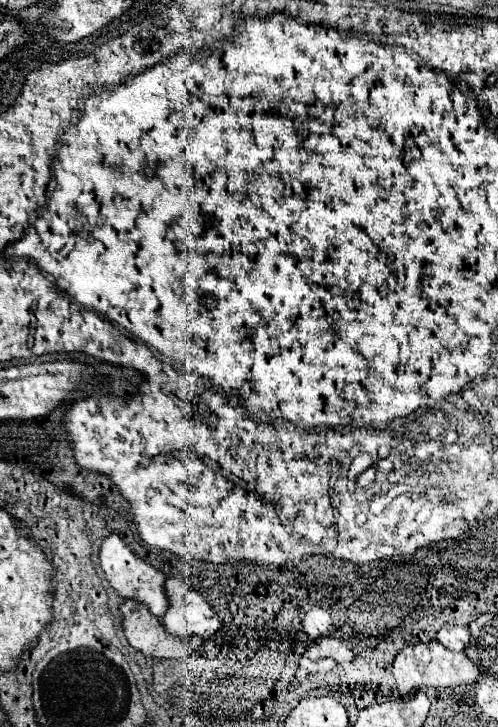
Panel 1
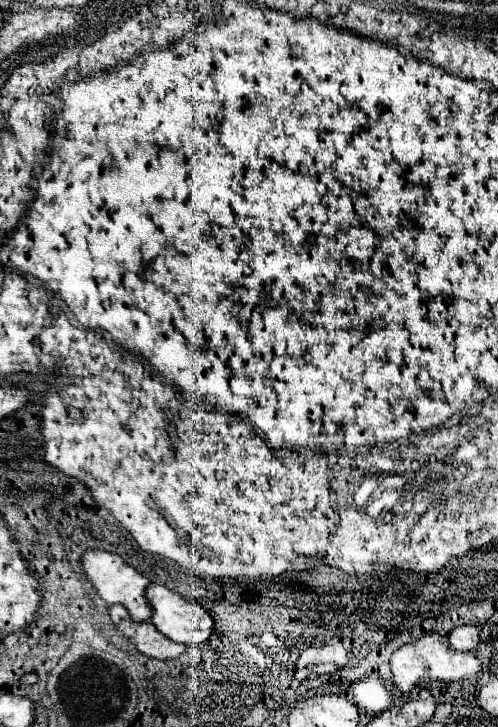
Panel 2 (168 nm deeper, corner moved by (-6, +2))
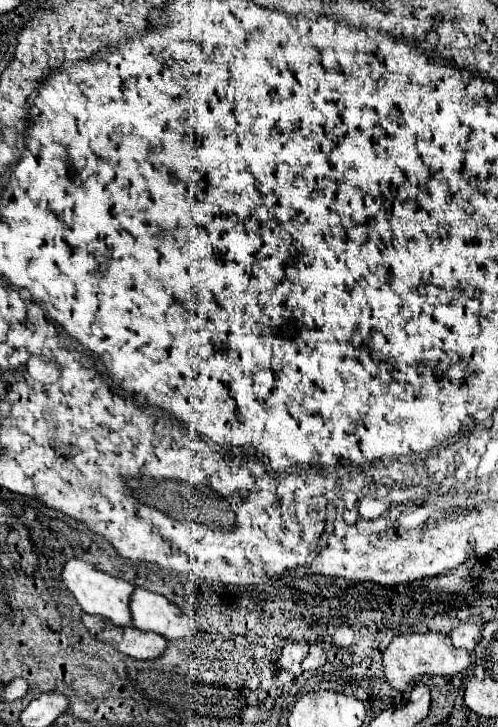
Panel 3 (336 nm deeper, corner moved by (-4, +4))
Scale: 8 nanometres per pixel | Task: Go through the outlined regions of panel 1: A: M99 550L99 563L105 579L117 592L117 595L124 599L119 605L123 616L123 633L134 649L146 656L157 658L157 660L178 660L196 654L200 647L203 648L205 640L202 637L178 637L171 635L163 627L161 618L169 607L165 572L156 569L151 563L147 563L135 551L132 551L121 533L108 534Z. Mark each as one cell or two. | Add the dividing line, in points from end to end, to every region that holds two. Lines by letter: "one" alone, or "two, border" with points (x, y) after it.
A: two, border (124, 600), (126, 598), (140, 600), (151, 612), (160, 618)

